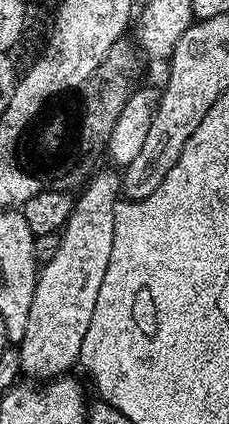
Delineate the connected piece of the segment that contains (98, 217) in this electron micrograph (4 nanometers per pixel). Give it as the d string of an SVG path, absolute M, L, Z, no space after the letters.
M96 172L81 192L80 197L74 198L69 219L59 233L58 252L38 270L29 323L24 338L17 342L22 372L36 377L39 383L70 374L71 368L79 365L81 343L85 331L89 331L93 307L97 307L97 291L101 291L105 267L109 267L109 254L113 251L115 206L121 200L120 174Z

